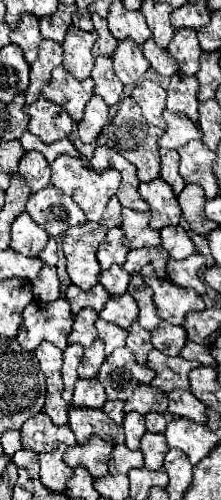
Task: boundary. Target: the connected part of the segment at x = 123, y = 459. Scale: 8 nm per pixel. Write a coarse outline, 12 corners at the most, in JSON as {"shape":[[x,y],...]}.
{"shape":[[115,446],[109,458],[111,474],[143,468],[143,454]]}

